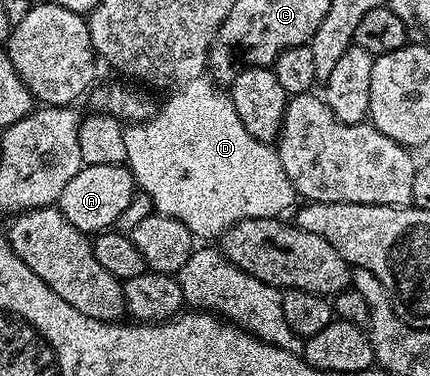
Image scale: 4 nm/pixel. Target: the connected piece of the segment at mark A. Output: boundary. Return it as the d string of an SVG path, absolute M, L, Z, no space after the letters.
M86 164L63 186L63 194L57 199L56 207L79 231L96 234L112 229L117 219L131 206L135 195L135 181L125 164L111 166L91 166Z

